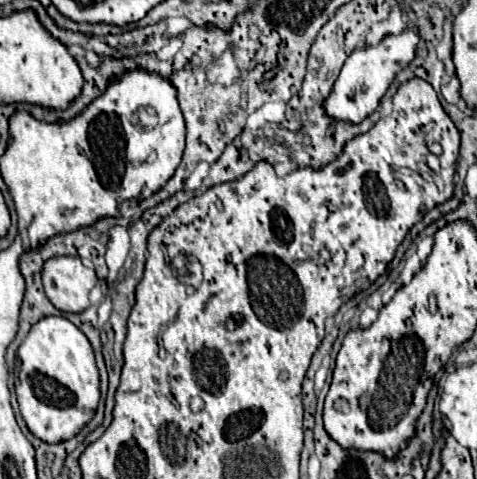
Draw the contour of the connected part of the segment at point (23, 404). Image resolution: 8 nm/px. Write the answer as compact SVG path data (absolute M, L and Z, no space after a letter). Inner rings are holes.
M44 316L38 320L16 356L20 370L16 376L16 396L20 414L30 432L44 442L56 444L72 438L94 416L100 400L98 368L88 338L70 320L62 316Z

